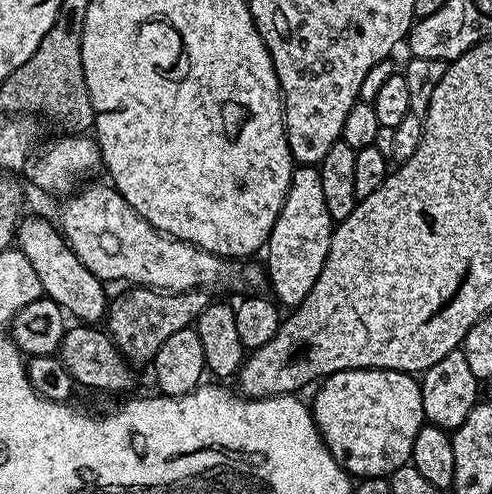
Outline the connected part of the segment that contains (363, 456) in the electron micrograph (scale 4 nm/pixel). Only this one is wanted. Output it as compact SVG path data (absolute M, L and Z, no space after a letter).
M344 370L324 379L316 390L311 409L317 430L331 456L335 456L350 476L384 478L412 459L415 436L419 436L419 428L426 425L421 384L414 375L404 374L402 370Z

